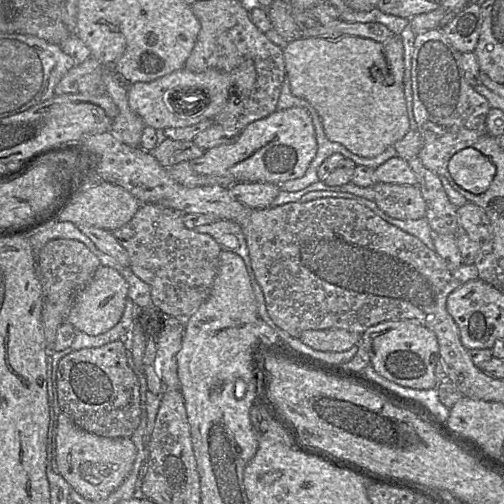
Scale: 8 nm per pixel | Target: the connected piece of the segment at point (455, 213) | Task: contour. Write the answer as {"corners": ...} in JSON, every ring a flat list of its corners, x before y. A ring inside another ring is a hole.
{"corners":[[418,156,408,160,410,168,416,175,417,186,421,190,426,202,426,216,431,230,435,235,466,233,472,240,484,242,490,236,490,222,484,210,472,202,466,202,461,207,455,207,449,200,440,177,431,170,424,167]]}

